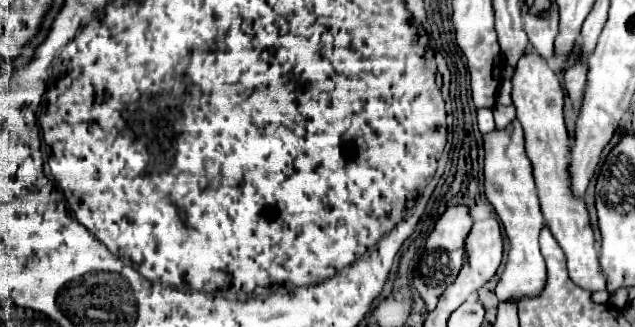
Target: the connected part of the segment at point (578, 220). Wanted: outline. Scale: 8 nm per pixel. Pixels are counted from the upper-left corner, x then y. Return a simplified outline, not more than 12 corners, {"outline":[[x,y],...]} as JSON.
{"outline":[[526,47],[512,77],[540,207],[570,279],[606,291],[584,201],[568,189],[564,95]]}

